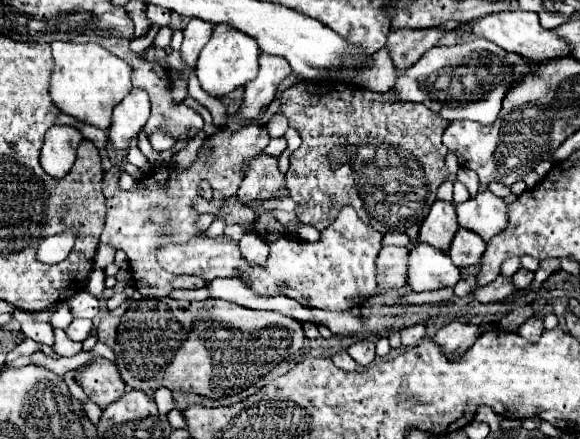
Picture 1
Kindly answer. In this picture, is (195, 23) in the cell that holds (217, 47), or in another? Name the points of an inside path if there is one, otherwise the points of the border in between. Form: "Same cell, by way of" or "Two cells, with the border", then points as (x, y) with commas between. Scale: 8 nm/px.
Two cells, with the border (195, 69), (195, 65), (198, 61), (200, 52), (202, 51), (202, 48), (204, 48), (204, 46), (210, 41), (215, 25)

